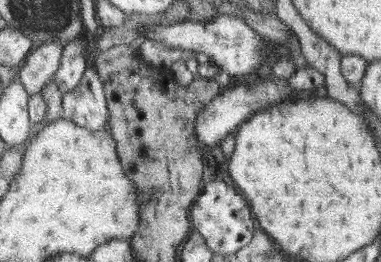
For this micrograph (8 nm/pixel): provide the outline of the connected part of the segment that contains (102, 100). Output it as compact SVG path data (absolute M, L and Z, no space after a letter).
M88 68L81 85L75 91L64 94L63 117L92 132L110 127L107 96L98 71Z

